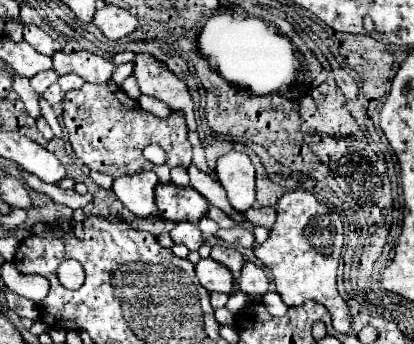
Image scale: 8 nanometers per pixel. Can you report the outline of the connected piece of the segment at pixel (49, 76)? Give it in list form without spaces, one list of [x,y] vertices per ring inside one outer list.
[[[48,70],[48,72],[40,72],[40,74],[32,76],[32,78],[30,78],[30,84],[32,84],[32,88],[34,88],[38,94],[44,94],[44,90],[46,90],[50,84],[54,84],[56,80],[58,80],[58,74],[56,74],[54,70]]]

